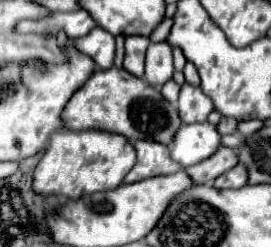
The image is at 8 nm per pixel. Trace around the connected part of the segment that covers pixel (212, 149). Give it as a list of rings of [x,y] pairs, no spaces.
[[[183,124],[179,134],[175,134],[175,142],[171,142],[171,158],[175,158],[183,168],[189,168],[197,162],[211,158],[221,148],[221,134],[217,126],[203,124]]]

